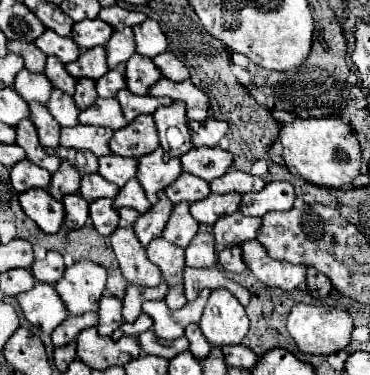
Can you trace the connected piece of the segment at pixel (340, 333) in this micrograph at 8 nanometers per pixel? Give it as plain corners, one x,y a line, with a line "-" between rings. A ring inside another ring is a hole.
296,304
288,314
286,328
292,340
296,342
298,350
302,354
314,354
314,356
328,356
338,350
344,350
350,344
350,334
354,330
348,312
332,306
310,306
310,304

